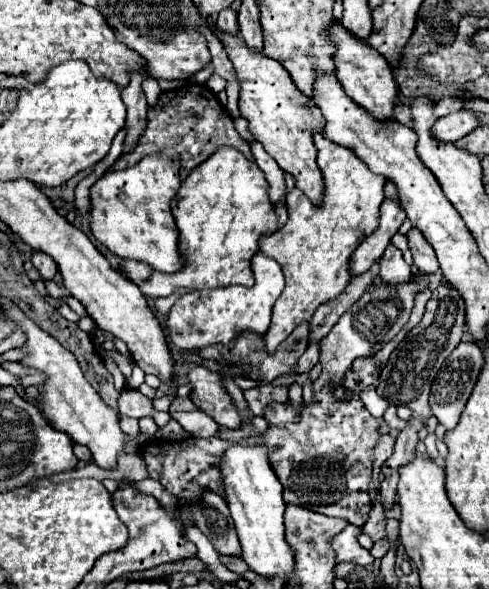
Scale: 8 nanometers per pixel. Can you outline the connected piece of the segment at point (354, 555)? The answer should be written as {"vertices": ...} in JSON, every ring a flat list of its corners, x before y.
{"vertices":[[348,526,332,540,332,548,336,550,336,562,358,562,358,564,374,562,372,554,366,548,362,548,356,540,360,532,362,528]]}

